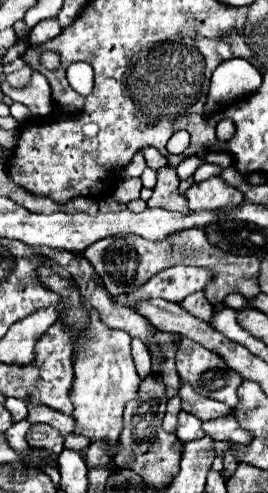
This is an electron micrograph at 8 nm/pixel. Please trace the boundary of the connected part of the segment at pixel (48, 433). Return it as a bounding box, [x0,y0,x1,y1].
[25,424,63,456]

